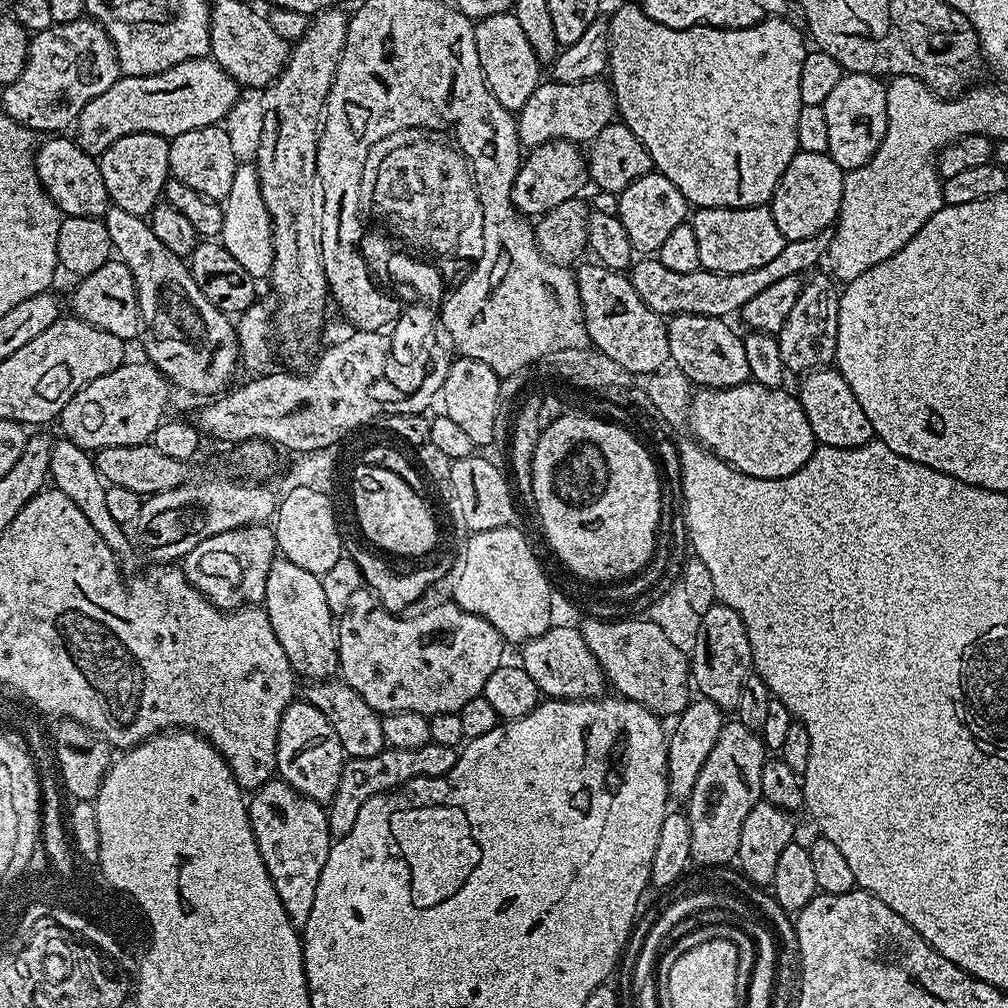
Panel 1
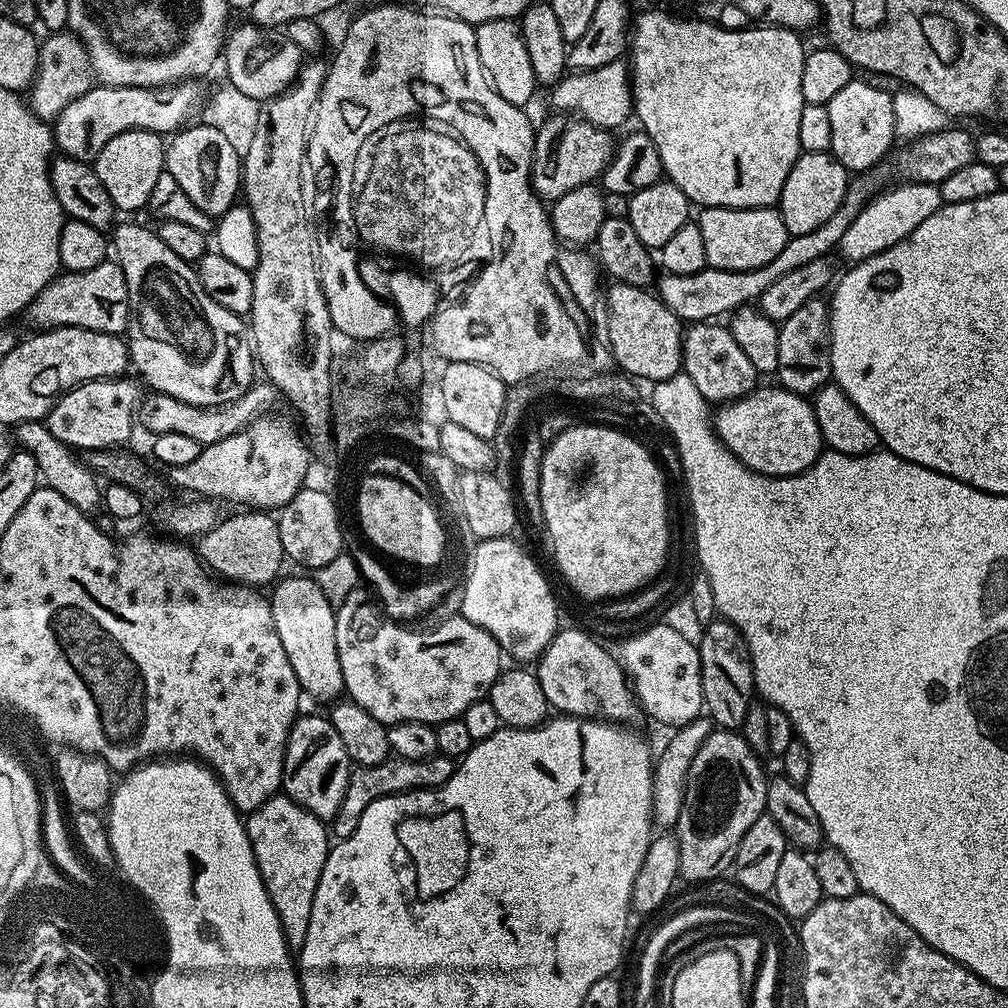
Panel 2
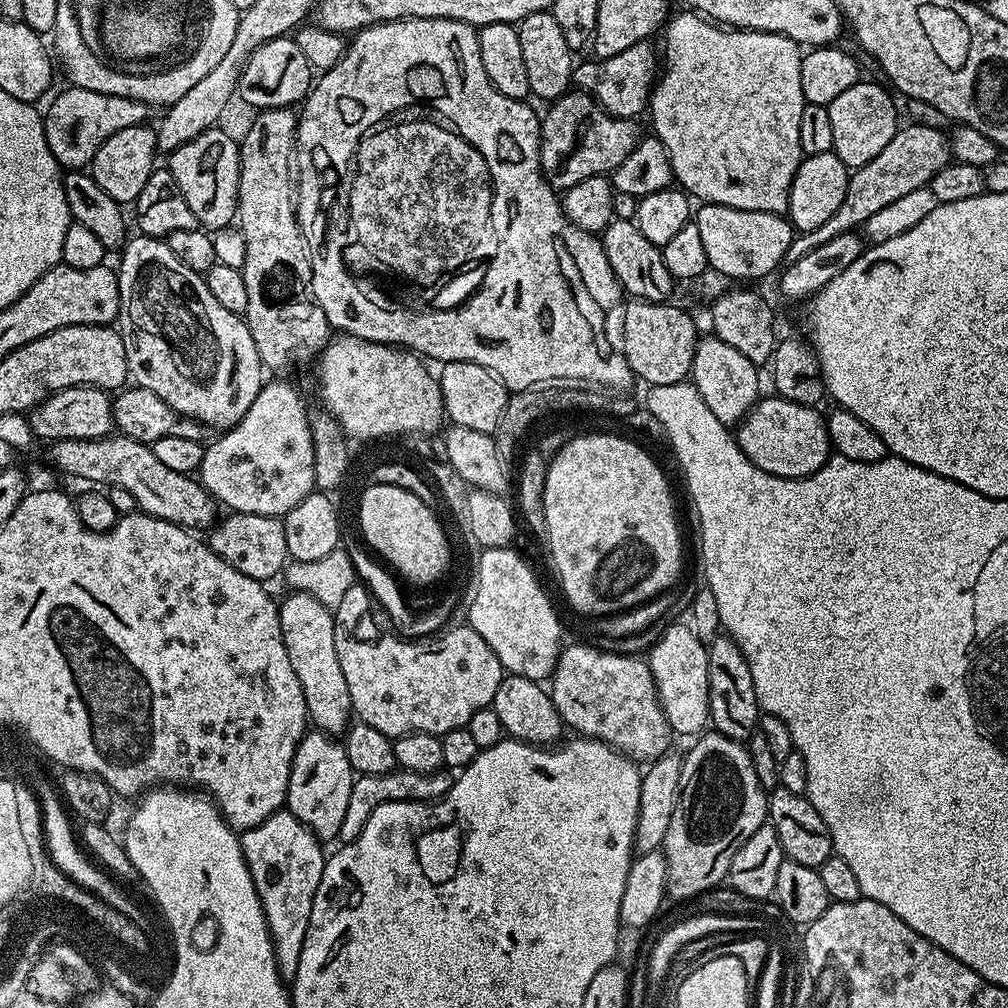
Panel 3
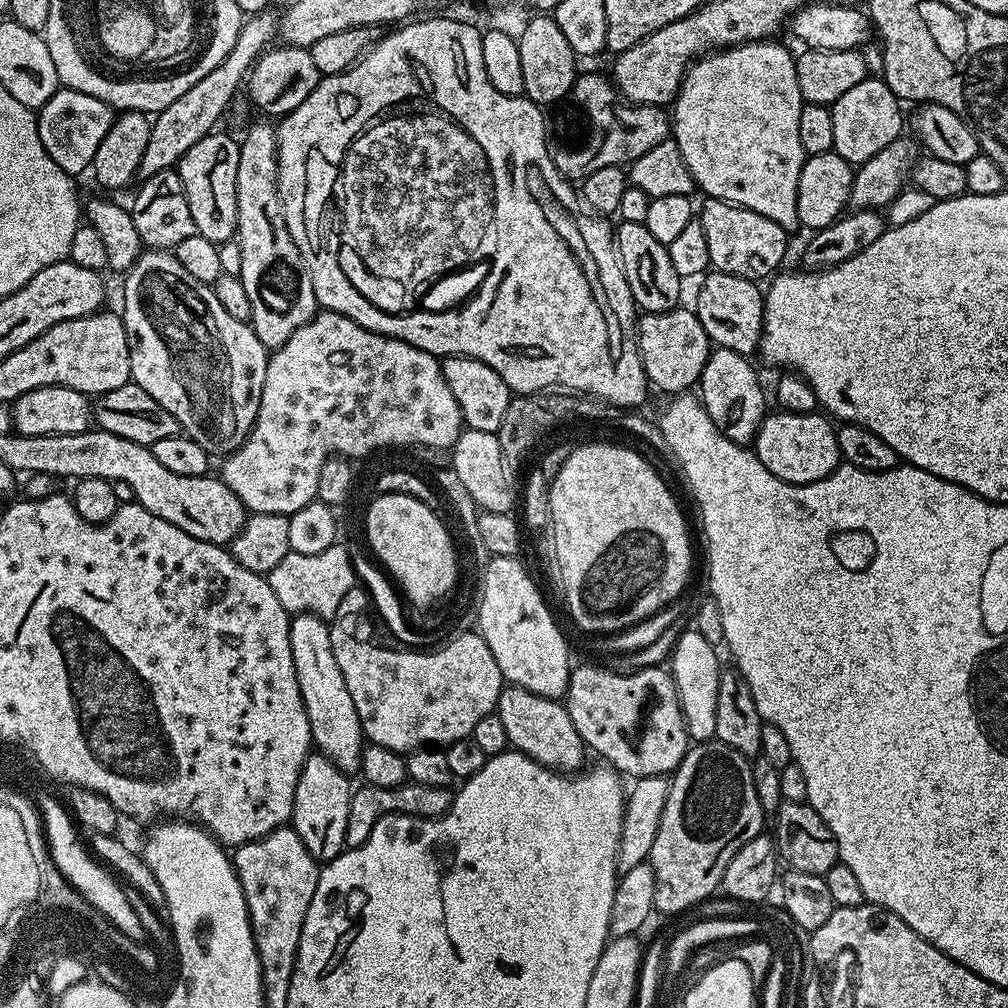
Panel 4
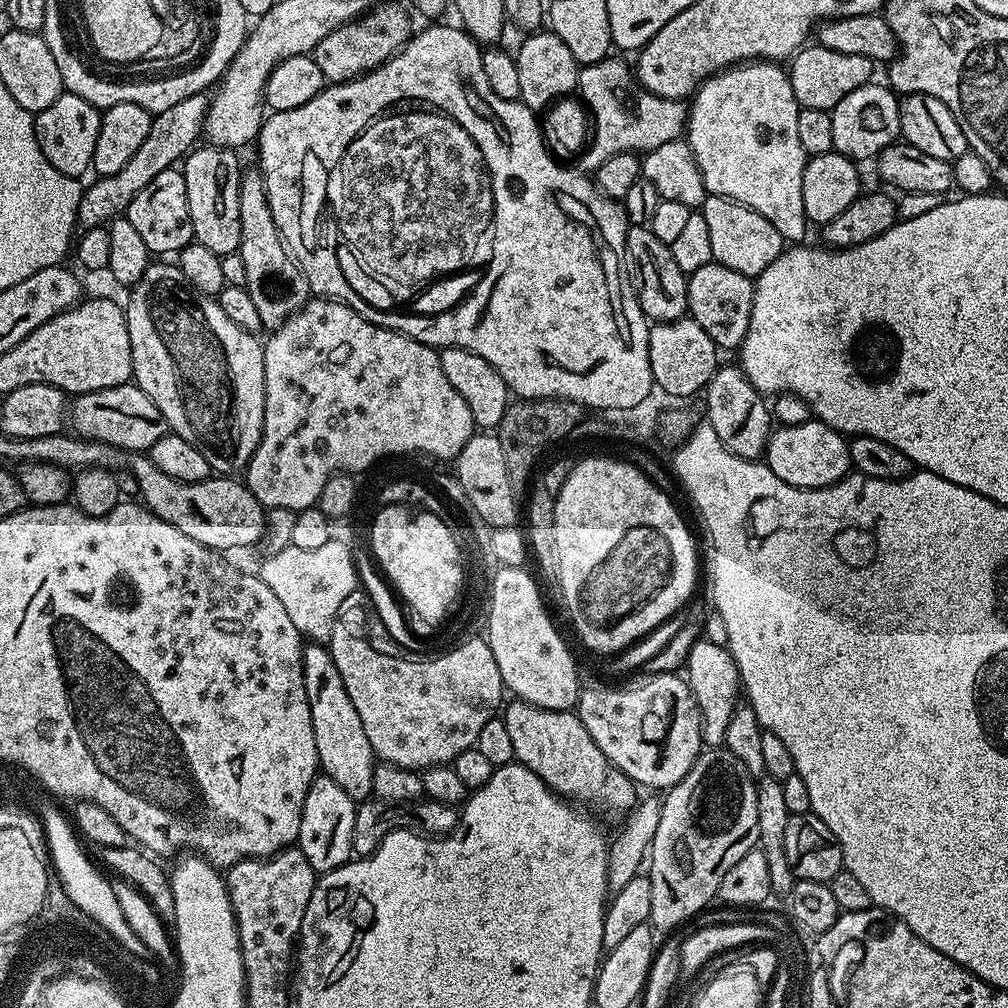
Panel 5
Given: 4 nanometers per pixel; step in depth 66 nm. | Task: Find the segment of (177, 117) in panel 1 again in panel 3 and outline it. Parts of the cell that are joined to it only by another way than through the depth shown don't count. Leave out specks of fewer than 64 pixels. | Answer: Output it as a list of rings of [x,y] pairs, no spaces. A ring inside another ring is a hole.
[[[73,86],[66,88],[65,92],[57,94],[56,101],[49,106],[48,112],[46,108],[43,113],[46,146],[50,146],[50,154],[54,154],[61,169],[87,169],[94,154],[98,154],[102,142],[106,142],[110,134],[118,134],[118,130],[126,130],[126,126],[142,124],[149,119],[147,116],[150,108],[141,101]]]

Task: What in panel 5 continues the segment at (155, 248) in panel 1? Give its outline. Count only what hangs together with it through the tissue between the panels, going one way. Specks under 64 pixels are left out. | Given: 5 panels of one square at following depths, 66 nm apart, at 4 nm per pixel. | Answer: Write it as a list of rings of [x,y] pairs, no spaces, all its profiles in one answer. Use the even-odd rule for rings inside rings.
[[[149,264],[146,274],[137,284],[131,285],[132,297],[126,303],[126,315],[128,318],[128,329],[130,330],[130,346],[132,347],[132,380],[145,394],[162,410],[162,418],[166,418],[169,429],[175,435],[186,438],[194,450],[202,453],[206,458],[209,469],[216,474],[240,474],[247,469],[252,456],[258,450],[260,439],[264,433],[264,350],[261,341],[255,335],[230,322],[226,314],[222,314],[222,306],[210,296],[203,296],[192,283],[182,274],[182,270],[175,264]]]

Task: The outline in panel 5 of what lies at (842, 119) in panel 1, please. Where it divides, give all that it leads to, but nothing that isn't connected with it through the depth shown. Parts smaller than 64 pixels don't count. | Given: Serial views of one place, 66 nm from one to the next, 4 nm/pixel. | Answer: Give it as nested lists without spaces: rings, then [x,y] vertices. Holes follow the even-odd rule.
[[[869,82],[863,84],[854,94],[846,94],[838,106],[830,109],[834,122],[835,151],[857,162],[871,161],[880,155],[886,146],[897,143],[900,136],[900,100],[887,83]]]

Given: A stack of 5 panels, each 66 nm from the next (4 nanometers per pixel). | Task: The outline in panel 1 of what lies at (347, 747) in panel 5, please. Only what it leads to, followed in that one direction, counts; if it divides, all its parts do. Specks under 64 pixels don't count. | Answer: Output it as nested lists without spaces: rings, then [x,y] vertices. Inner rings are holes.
[[[278,558],[270,566],[270,574],[266,578],[266,594],[262,605],[270,618],[270,626],[274,626],[274,634],[278,634],[278,642],[282,642],[282,650],[286,650],[286,658],[297,677],[309,676],[309,681],[326,680],[337,675],[340,667],[340,651],[336,634],[337,621],[332,615],[330,606],[326,606],[326,590],[322,590],[320,576],[308,570],[302,570],[294,562]]]

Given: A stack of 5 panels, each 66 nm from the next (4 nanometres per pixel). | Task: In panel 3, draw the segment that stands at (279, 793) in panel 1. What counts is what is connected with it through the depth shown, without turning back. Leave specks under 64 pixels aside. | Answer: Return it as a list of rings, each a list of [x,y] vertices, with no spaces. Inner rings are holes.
[[[287,810],[270,814],[270,818],[266,818],[266,822],[258,826],[243,829],[239,838],[246,866],[250,870],[250,878],[254,882],[254,890],[258,890],[258,898],[266,914],[268,932],[272,936],[272,945],[276,951],[276,965],[285,981],[291,982],[296,977],[298,958],[302,958],[302,946],[306,942],[306,930],[310,926],[310,910],[314,910],[314,894],[318,894],[318,882],[322,882],[326,852],[320,849],[323,847],[316,835]]]

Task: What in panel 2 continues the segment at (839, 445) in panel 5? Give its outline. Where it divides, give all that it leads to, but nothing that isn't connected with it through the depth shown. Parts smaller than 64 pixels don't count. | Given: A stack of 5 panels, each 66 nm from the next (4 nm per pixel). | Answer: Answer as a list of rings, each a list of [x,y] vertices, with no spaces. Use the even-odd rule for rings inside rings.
[[[757,386],[747,396],[729,400],[727,404],[717,407],[714,412],[714,427],[719,438],[747,467],[764,476],[797,476],[805,472],[817,460],[822,451],[822,441],[816,415],[811,403],[803,395],[789,392],[781,386],[763,388]]]

